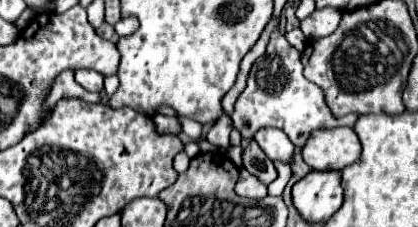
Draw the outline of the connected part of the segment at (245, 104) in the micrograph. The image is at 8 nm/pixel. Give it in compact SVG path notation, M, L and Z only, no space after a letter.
M277 25L273 33L269 35L267 51L253 63L247 87L239 95L231 117L233 117L235 129L239 129L243 137L251 139L259 127L277 127L289 135L293 145L303 147L311 131L325 129L325 127L353 125L355 117L359 115L347 115L341 119L333 117L331 109L325 105L323 91L315 87L315 83L303 77L303 65L299 61L299 51L295 51L295 47L287 43L281 31L281 25Z

